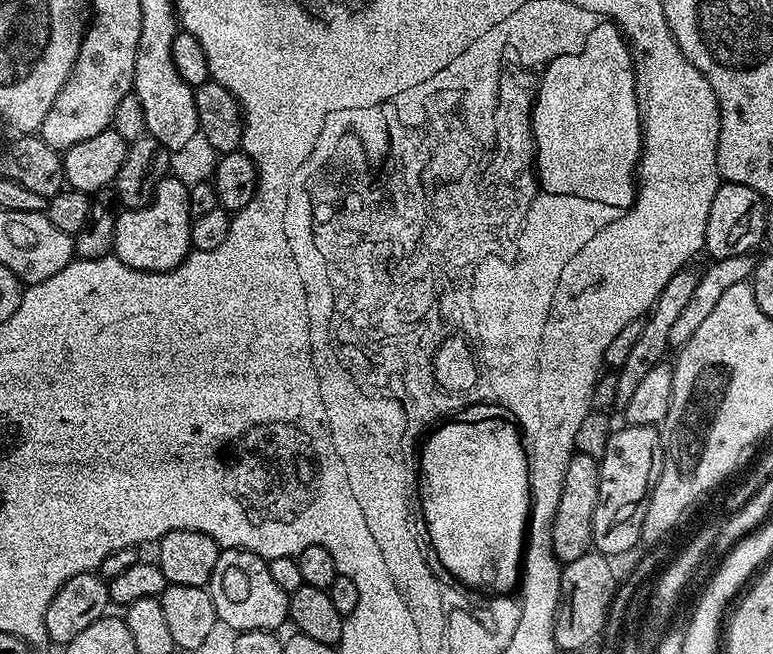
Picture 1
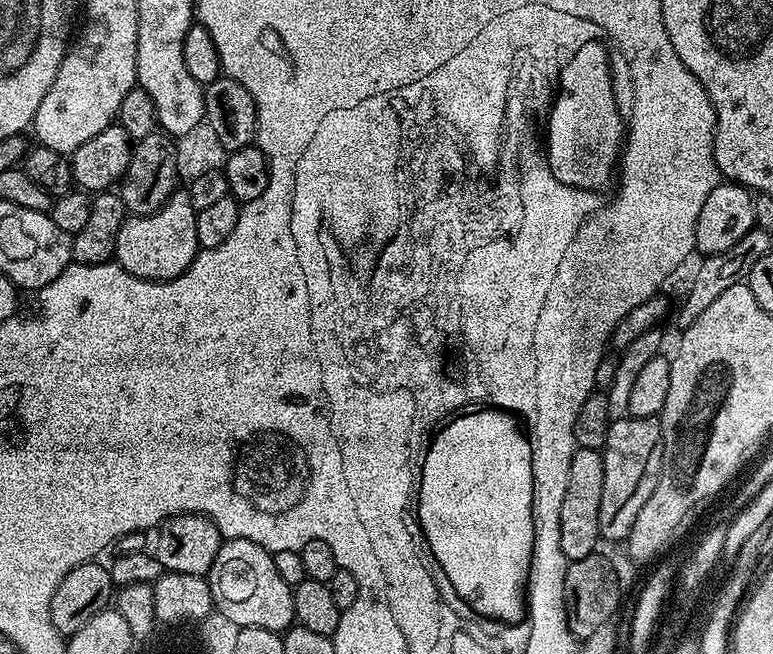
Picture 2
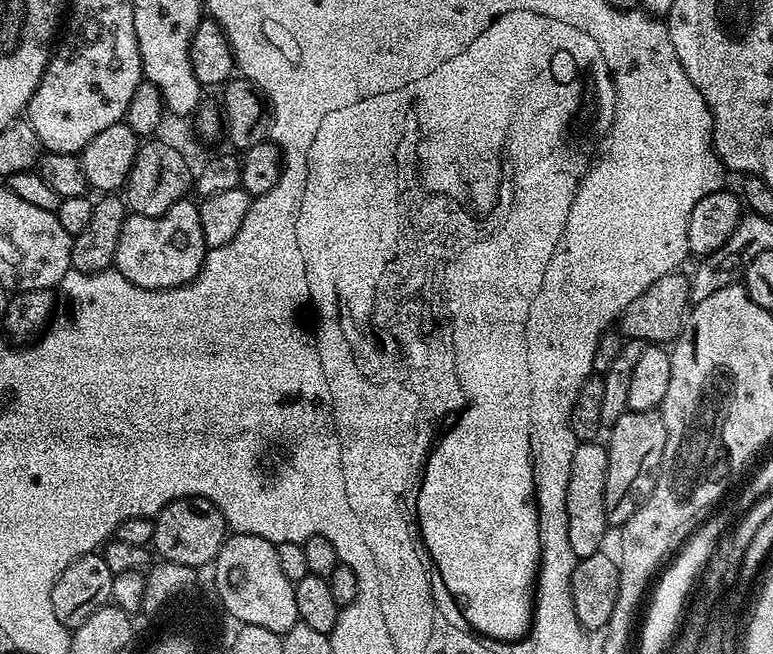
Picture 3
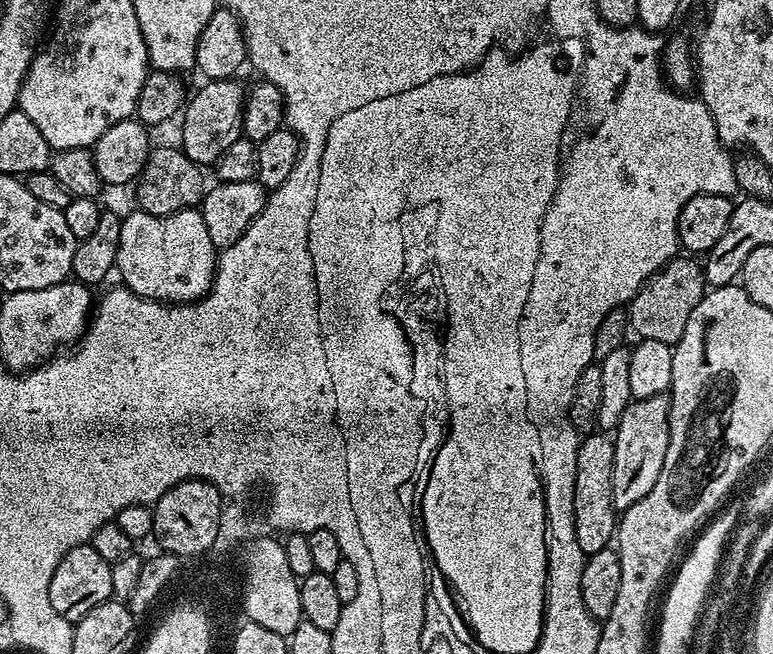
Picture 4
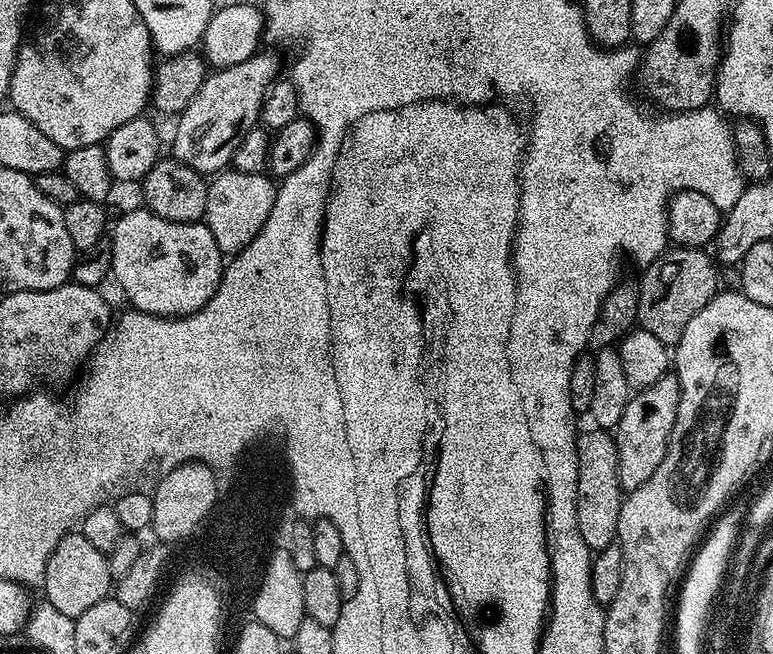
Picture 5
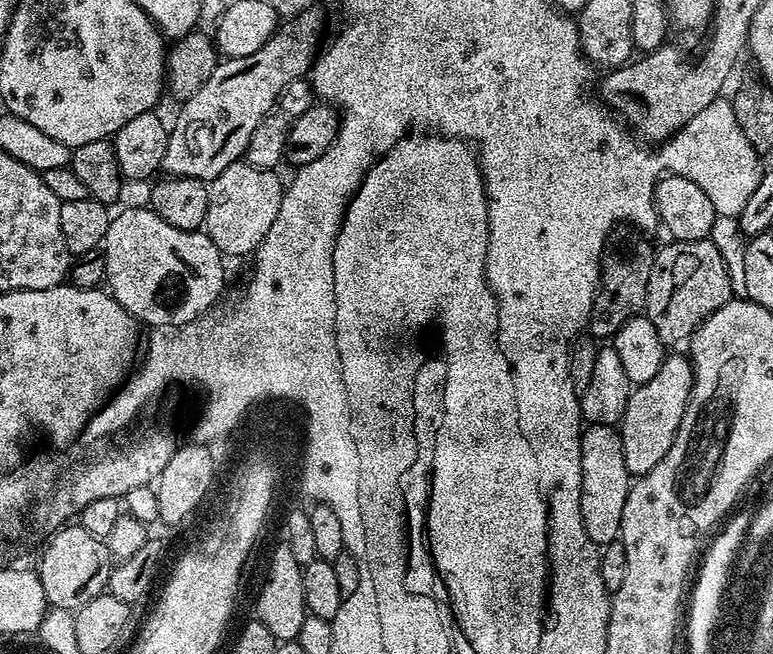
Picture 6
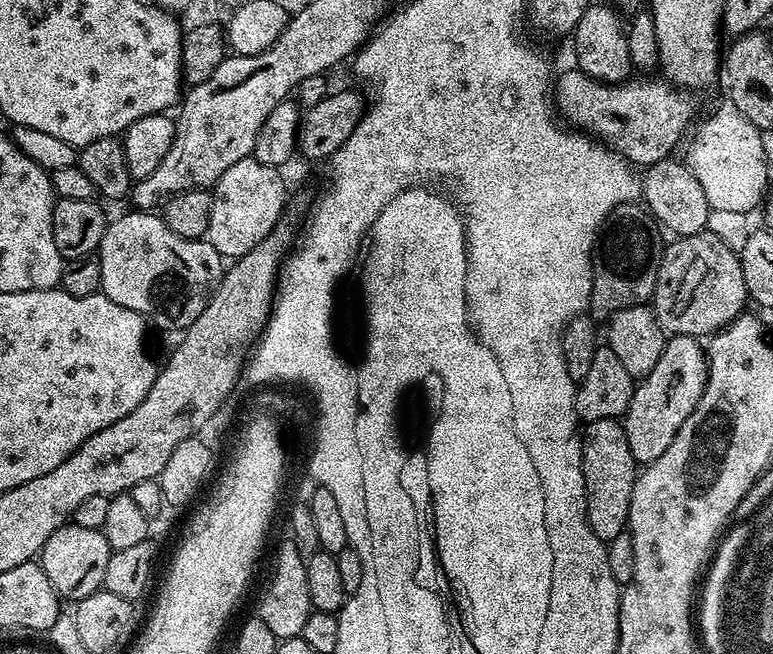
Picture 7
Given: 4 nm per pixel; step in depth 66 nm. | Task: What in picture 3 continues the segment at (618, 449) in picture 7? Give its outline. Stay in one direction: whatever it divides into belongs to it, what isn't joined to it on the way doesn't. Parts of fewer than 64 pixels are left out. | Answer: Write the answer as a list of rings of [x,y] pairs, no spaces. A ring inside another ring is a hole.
[[[600,442],[577,443],[570,462],[570,482],[566,482],[566,538],[570,538],[570,550],[574,550],[577,560],[590,558],[590,554],[605,547],[604,535],[610,531],[604,513],[607,473],[607,447]]]

